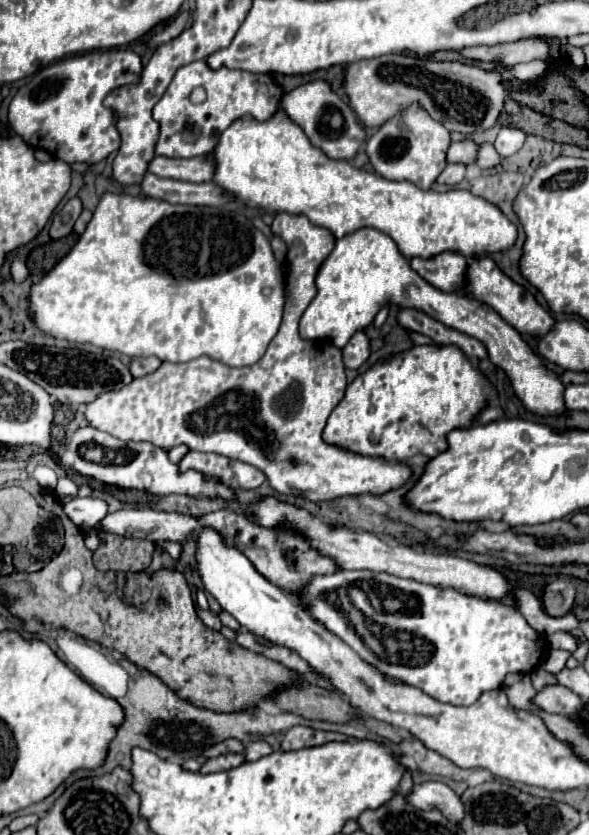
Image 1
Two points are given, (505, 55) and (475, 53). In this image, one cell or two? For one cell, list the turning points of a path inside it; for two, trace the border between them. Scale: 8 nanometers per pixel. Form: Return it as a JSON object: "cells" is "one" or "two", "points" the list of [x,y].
{"cells":"one","points":[[490,56]]}

